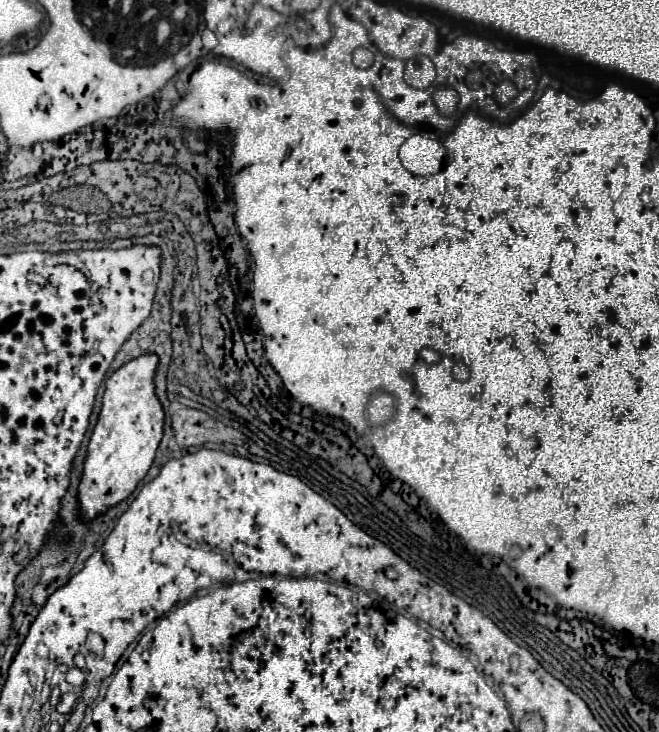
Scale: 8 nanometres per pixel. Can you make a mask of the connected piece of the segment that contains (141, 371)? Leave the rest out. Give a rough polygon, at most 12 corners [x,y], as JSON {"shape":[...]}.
{"shape":[[156,354],[106,380],[78,486],[88,522],[154,462]]}

